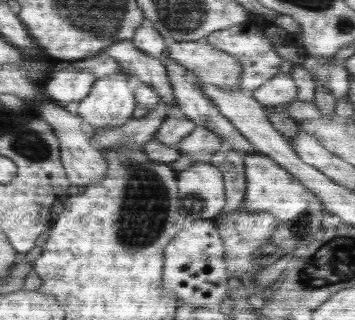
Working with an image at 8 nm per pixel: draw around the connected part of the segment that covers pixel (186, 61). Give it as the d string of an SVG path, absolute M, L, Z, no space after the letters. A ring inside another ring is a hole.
M205 39L199 41L169 41L165 56L175 63L191 70L203 82L221 86L225 90L239 88L241 65L237 59L225 51L219 51L207 44Z

